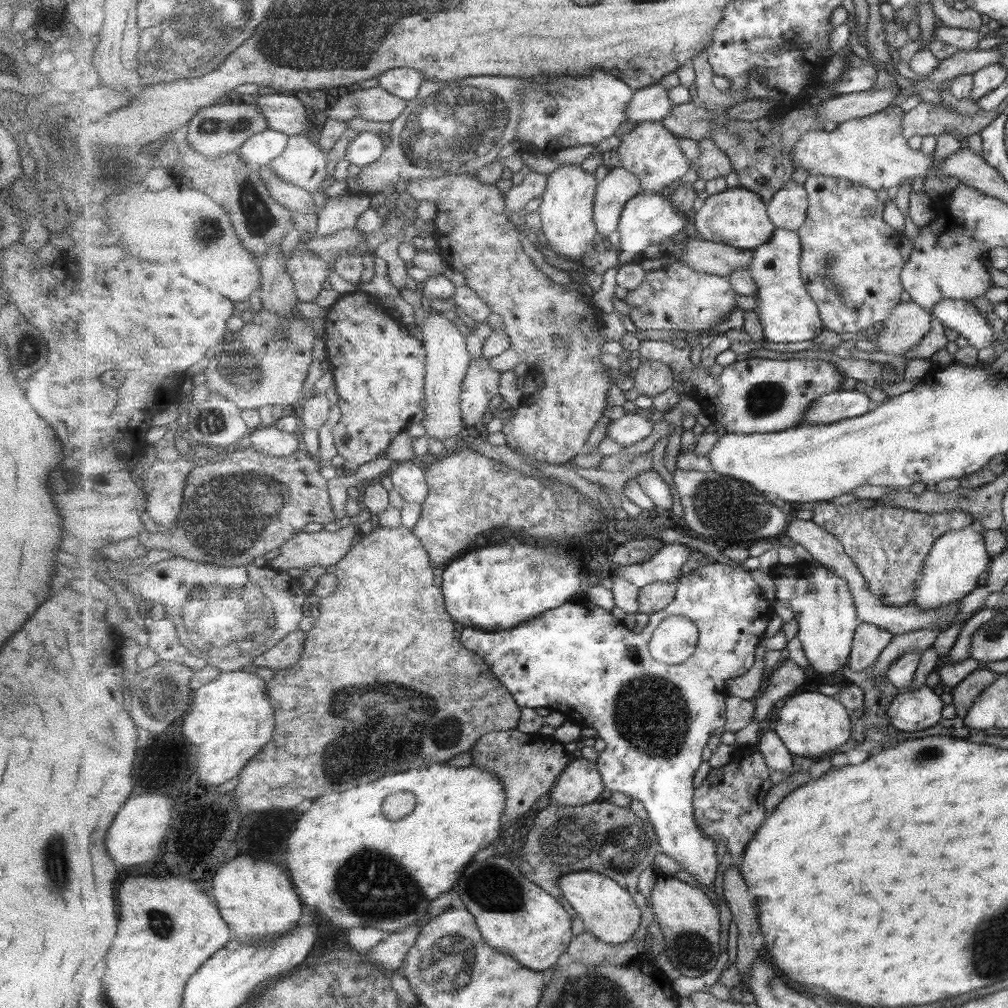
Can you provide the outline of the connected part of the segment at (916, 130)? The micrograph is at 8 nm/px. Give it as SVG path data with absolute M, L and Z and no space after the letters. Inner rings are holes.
M922 101L901 118L900 134L907 140L913 136L935 137L942 133L957 131L963 137L980 134L998 115L997 109L991 112L978 110L968 118L954 112L952 108L941 104Z

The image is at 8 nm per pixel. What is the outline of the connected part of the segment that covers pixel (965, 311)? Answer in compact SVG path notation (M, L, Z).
M944 298L940 302L936 303L936 306L932 308L933 316L941 322L944 327L950 328L957 332L960 339L967 340L967 345L975 348L977 351L981 348L987 348L987 346L997 346L997 340L995 340L994 330L987 324L983 314L977 312L973 305L963 299L951 300Z

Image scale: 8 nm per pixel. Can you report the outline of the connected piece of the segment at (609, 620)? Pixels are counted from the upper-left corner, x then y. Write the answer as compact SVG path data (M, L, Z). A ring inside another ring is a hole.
M709 564L709 566L703 566L703 568L697 568L693 574L682 575L677 585L678 591L675 601L669 604L667 608L661 610L661 612L653 612L648 614L649 624L644 626L640 633L635 633L631 629L627 628L621 620L613 617L609 609L599 608L599 606L593 606L588 601L573 601L572 603L565 604L561 608L555 608L553 610L543 612L542 615L532 618L529 622L516 626L512 629L505 629L501 632L485 632L475 627L464 627L462 633L462 643L465 648L475 651L479 656L483 657L483 660L492 669L495 677L499 679L512 693L514 699L518 705L522 708L547 708L551 711L557 711L563 713L563 716L567 717L567 721L571 724L578 724L581 727L594 728L597 732L597 736L601 737L606 743L606 749L599 754L597 763L601 774L604 776L604 783L606 788L612 792L622 792L629 796L631 799L641 800L645 805L645 808L649 813L649 822L656 830L658 836L659 848L661 852L672 856L675 860L683 863L686 870L685 872L693 875L700 883L706 885L708 888L713 888L713 882L715 882L715 876L719 872L719 860L717 860L717 848L715 847L714 840L704 834L699 828L696 819L696 812L694 809L694 796L696 795L696 788L693 786L693 778L695 778L695 772L699 770L699 766L703 764L703 750L705 745L708 744L709 738L711 738L712 732L716 731L719 727L724 727L727 724L728 708L727 697L730 696L729 690L725 687L725 684L732 678L744 676L755 666L755 661L760 653L761 644L765 638L765 632L767 632L767 626L769 622L776 616L776 609L773 610L771 602L763 596L763 588L759 586L759 582L753 578L751 572L747 572L746 568L733 568L733 566L727 566L727 564ZM669 616L686 616L689 620L693 621L700 630L700 641L698 642L698 649L695 654L685 663L676 666L667 665L661 661L655 660L650 651L650 640L655 632L655 629ZM628 646L634 646L637 655L633 658L627 657Z

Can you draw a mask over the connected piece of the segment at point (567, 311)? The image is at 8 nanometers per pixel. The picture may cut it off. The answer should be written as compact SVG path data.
M477 172L412 180L407 184L406 192L416 201L436 204L438 211L432 222L432 232L440 254L449 266L465 276L466 284L474 289L492 312L501 316L500 326L512 338L509 351L490 360L492 367L505 372L513 370L519 363L525 363L529 364L531 372L537 372L544 378L545 400L533 400L529 405L508 408L510 419L501 428L505 434L505 444L520 455L528 454L539 463L568 464L572 458L587 450L589 437L607 408L607 393L615 385L608 375L609 368L599 361L603 343L609 342L603 337L600 312L593 304L585 303L582 295L567 291L565 285L553 282L533 264L523 250L519 230L511 218L505 216L505 193L493 184L482 183Z

